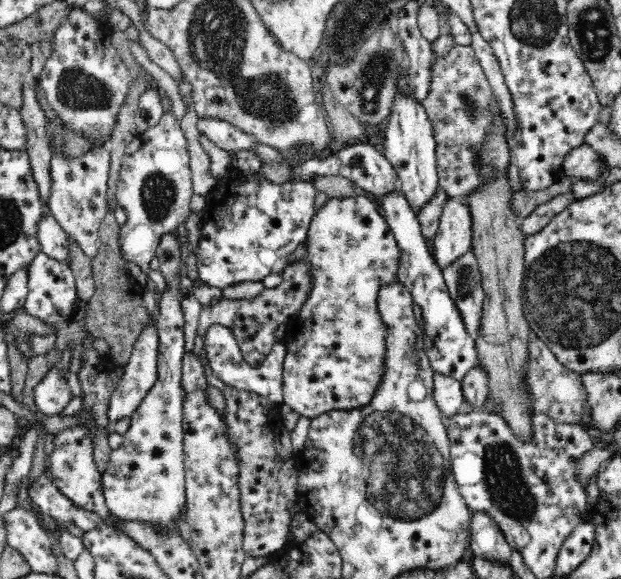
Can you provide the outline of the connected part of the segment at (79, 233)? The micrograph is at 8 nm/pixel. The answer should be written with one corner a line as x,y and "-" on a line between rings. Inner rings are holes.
57,142
50,143
54,155
51,166
53,185
50,200
52,216
65,230
68,237
73,238
85,255
94,259
99,251
99,229
107,215
107,181
110,171
110,151
105,147
91,149
77,160
65,160
59,152

